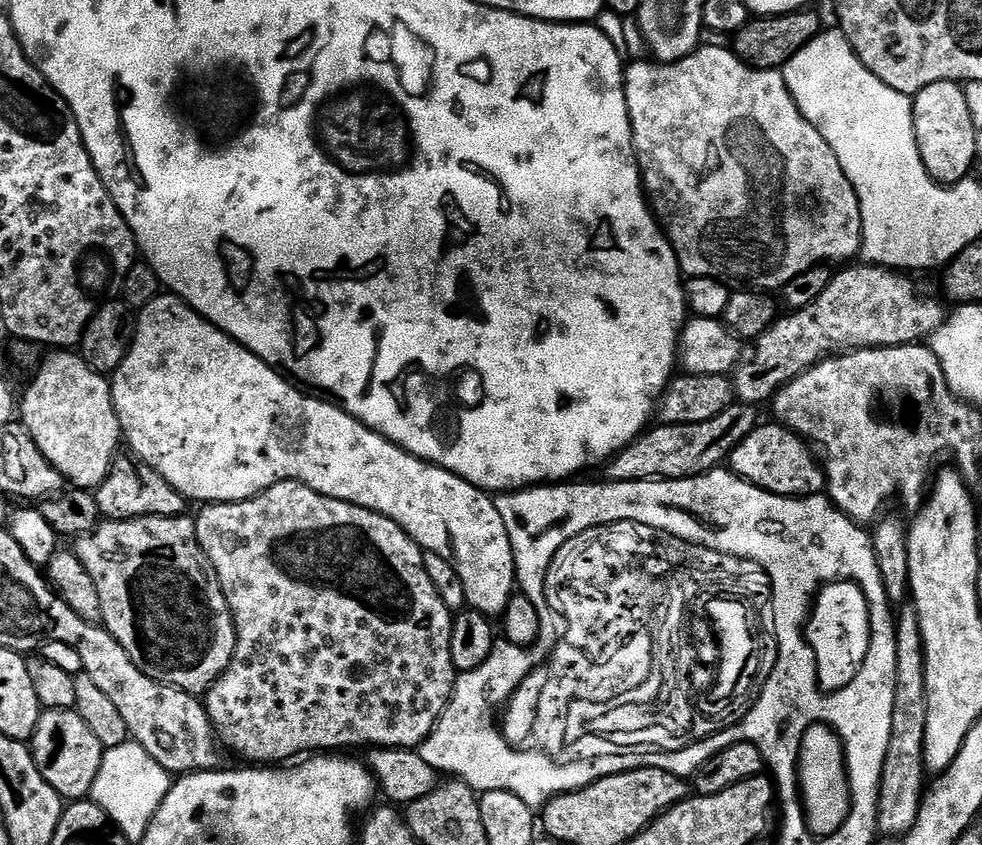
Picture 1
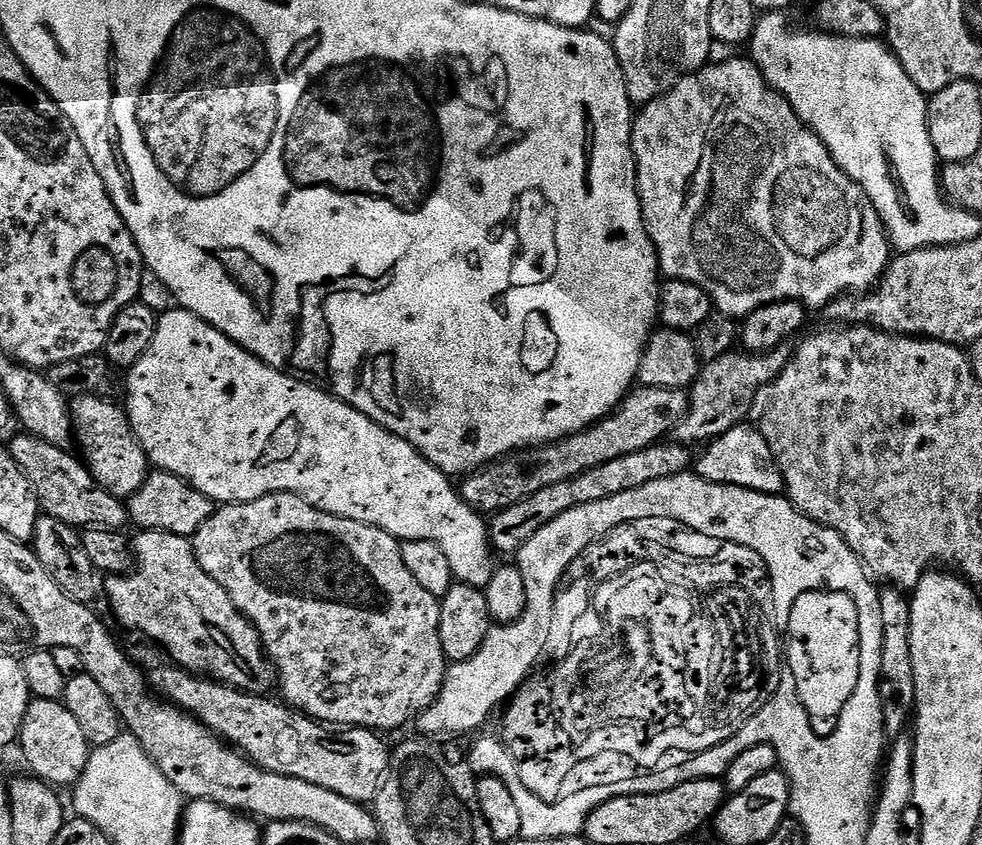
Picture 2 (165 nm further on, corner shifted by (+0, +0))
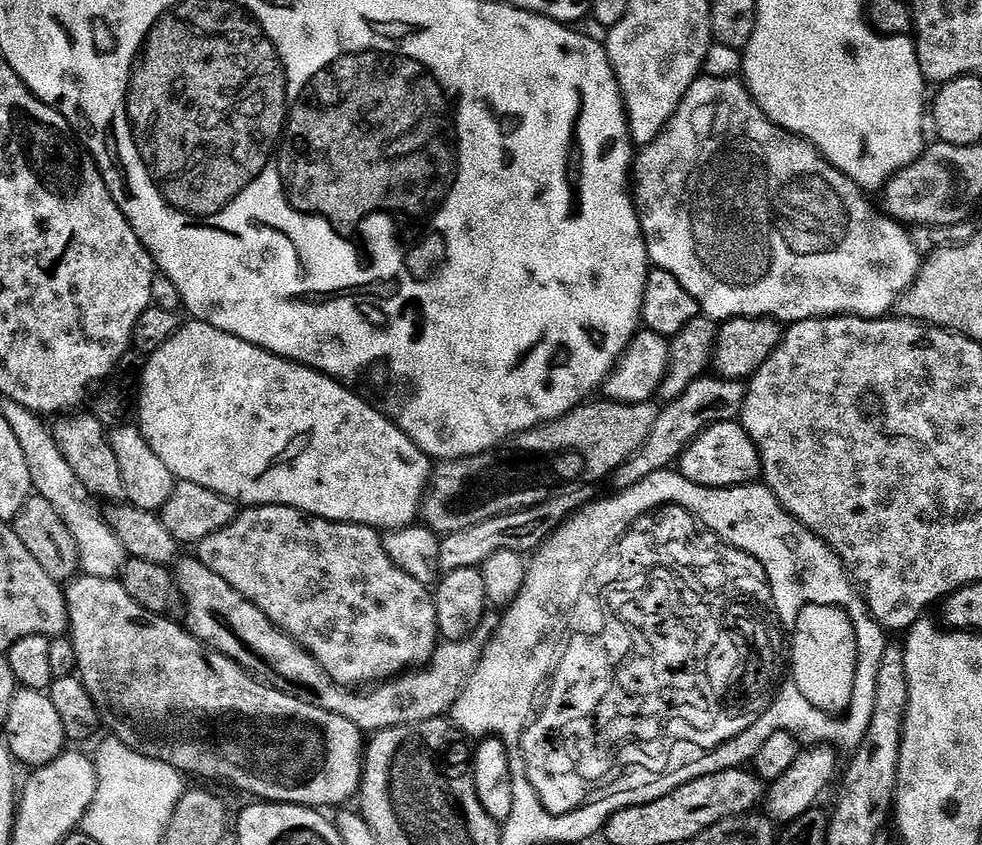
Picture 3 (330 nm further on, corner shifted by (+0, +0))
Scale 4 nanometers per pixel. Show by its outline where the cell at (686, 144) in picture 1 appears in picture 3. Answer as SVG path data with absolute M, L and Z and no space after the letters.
M701 74L690 90L686 90L686 98L682 98L663 134L653 144L641 149L635 157L634 199L636 213L640 215L640 229L644 231L644 241L648 247L649 261L655 267L674 274L674 278L678 278L678 282L682 282L682 286L686 286L688 293L696 299L701 313L717 322L746 316L767 318L791 326L799 320L819 320L841 314L862 316L866 320L884 318L895 309L900 297L916 281L916 275L920 272L922 255L908 233L911 231L905 225L886 218L881 218L875 228L872 225L872 208L868 205L869 197L864 189L849 176L839 172L810 141L775 124L760 109L758 102L754 102L748 87L740 78Z

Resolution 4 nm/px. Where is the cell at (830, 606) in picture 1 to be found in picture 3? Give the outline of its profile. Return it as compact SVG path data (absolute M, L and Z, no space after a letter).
M813 604L804 607L790 641L790 676L794 678L797 695L809 702L813 710L824 711L831 716L845 713L852 704L856 664L855 632L845 609Z

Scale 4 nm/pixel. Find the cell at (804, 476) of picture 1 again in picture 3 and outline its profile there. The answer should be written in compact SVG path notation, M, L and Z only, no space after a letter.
M731 420L711 424L705 432L699 432L680 455L678 471L698 486L736 488L739 484L753 483L761 475L760 455L743 423Z

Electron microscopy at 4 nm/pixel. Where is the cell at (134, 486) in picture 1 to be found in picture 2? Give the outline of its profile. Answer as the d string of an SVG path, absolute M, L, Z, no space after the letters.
M149 471L146 482L133 496L127 497L126 507L131 523L145 532L165 532L189 538L195 536L216 513L217 505L206 494L194 490L182 478L169 472Z

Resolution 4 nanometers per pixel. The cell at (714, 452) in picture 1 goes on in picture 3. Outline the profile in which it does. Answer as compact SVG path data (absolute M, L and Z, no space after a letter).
M576 486L533 508L507 512L498 518L478 522L478 526L466 526L466 530L447 533L441 539L438 550L439 571L445 574L454 570L465 570L466 567L479 568L486 562L486 558L490 558L490 554L498 554L498 550L514 550L521 554L535 553L552 533L557 532L561 524L575 516L589 502L597 499L596 491L592 486Z

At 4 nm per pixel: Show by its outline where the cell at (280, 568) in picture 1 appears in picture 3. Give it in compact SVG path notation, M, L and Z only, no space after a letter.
M277 504L248 506L226 530L202 538L194 556L298 641L341 686L385 681L430 660L436 650L433 593L390 562L381 533L365 524L339 524Z

